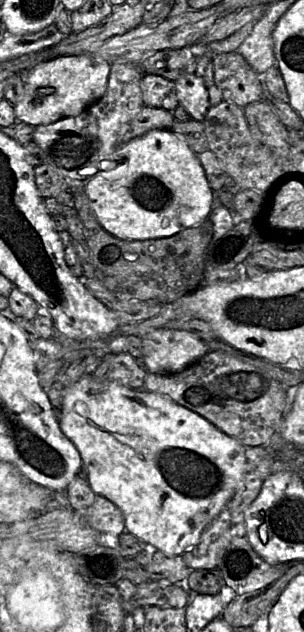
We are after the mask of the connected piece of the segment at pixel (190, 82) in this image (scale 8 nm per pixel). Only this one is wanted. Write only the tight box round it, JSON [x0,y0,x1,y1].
[175,73,209,122]

